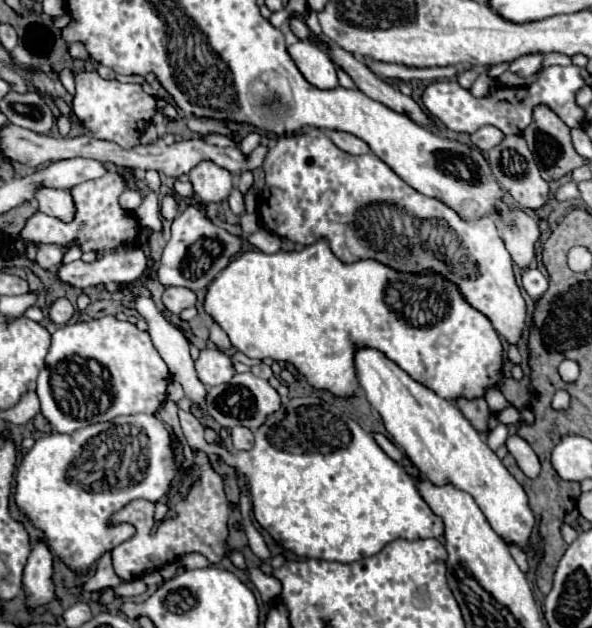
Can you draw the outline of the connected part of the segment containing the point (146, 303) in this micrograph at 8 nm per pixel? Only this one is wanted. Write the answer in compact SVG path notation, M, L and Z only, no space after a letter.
M139 296L139 298L135 300L135 310L147 320L151 340L153 340L155 348L159 350L161 358L165 360L165 364L169 366L169 372L171 372L173 380L177 380L177 382L183 386L185 396L191 398L191 402L195 402L195 404L203 402L203 398L205 398L205 394L207 394L207 388L201 384L201 380L199 380L197 374L195 374L195 366L193 366L191 354L189 354L189 340L185 338L185 334L183 334L179 328L175 328L173 324L169 324L169 322L161 316L161 312L159 312L157 306L155 306L155 302L153 302L151 298L147 298L147 296Z

